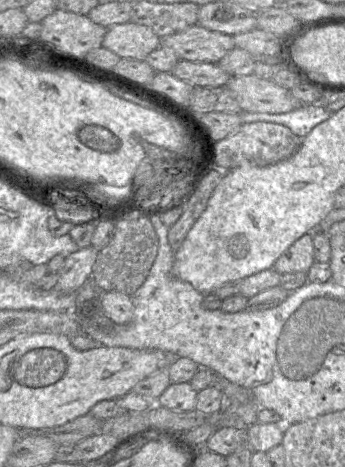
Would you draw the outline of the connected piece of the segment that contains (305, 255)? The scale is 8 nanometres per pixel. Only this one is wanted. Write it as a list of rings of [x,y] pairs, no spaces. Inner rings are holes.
[[[307,233],[295,241],[276,260],[273,269],[280,275],[296,272],[307,273],[315,262],[312,235],[313,233]]]

